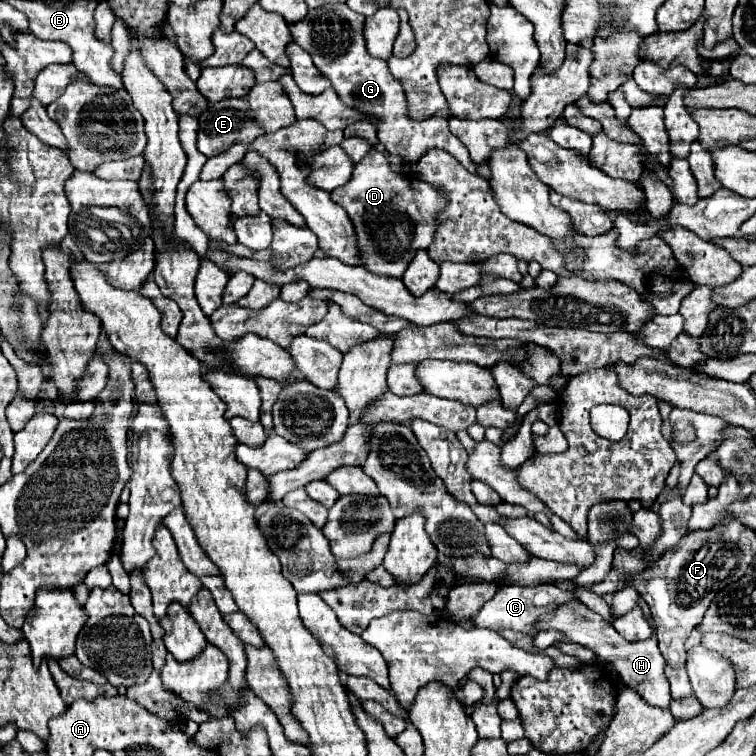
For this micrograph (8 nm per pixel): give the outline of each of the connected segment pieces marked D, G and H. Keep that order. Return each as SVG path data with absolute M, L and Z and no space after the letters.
M371 149L355 165L347 185L331 191L331 201L339 203L355 225L363 267L389 277L401 277L415 251L433 243L437 229L435 213L445 205L443 195L429 183L393 173L385 155L377 149Z
M329 3L311 9L303 21L289 25L289 29L293 41L311 55L315 67L331 81L341 101L377 117L377 137L389 153L399 155L403 163L415 163L427 151L441 147L467 171L477 173L477 165L467 155L467 147L463 147L463 143L449 131L448 120L443 119L443 115L433 115L421 122L407 119L407 99L401 83L393 79L387 61L373 59L365 47L363 15L351 11L345 3Z
M575 601L575 603L565 603L561 605L553 615L545 615L539 623L537 623L537 629L539 631L545 631L545 629L557 629L561 631L563 635L567 635L573 643L577 645L583 645L587 649L591 649L601 661L609 663L611 667L617 669L617 673L621 675L623 683L637 691L647 703L655 705L655 707L661 707L661 709L669 709L669 683L667 683L667 677L663 673L665 669L665 659L657 647L657 639L655 635L651 635L651 639L643 639L643 641L625 641L615 629L613 625L607 625L603 621L601 615L593 613L591 609L587 609L583 603Z

